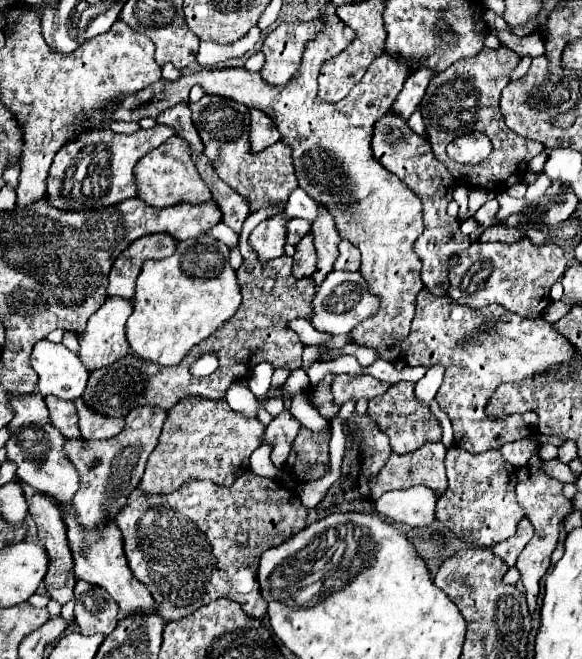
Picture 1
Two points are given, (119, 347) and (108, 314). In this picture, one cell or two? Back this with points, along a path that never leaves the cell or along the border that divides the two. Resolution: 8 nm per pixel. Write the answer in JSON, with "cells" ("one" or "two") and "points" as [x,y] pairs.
{"cells":"one","points":[[118,337]]}

